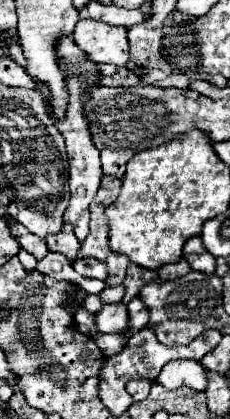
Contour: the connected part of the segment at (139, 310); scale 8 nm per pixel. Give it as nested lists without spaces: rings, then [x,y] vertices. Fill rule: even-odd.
[[[135,296],[129,304],[127,304],[127,310],[129,310],[129,318],[131,318],[131,330],[127,330],[127,338],[139,330],[139,326],[145,326],[149,322],[149,310],[147,306],[143,306],[143,302]]]

